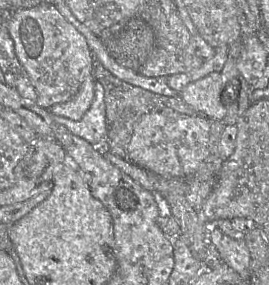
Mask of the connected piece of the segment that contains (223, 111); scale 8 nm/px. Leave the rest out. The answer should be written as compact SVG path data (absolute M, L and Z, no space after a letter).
M212 72L190 82L179 94L197 115L209 121L222 121L227 114L228 105L234 104L237 99L237 93L228 90L225 90L223 96L224 88L221 73Z

